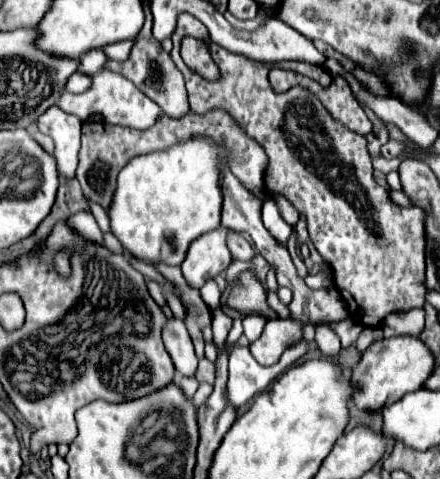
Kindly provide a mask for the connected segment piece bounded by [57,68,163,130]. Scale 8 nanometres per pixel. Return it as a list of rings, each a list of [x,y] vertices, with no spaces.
[[[103,68],[101,72],[91,76],[91,88],[77,94],[77,96],[63,96],[57,106],[69,114],[75,114],[81,120],[87,120],[91,114],[99,112],[105,116],[105,122],[109,124],[119,124],[119,126],[129,126],[129,128],[151,128],[155,124],[155,120],[159,120],[159,116],[163,114],[161,108],[149,100],[143,92],[139,92],[139,88],[135,88],[135,84],[131,84],[125,76],[115,74],[107,68]]]

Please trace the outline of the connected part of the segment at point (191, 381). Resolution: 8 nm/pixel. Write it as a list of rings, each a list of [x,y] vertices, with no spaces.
[[[175,376],[175,382],[179,382],[179,386],[183,388],[183,394],[187,396],[187,398],[191,398],[193,394],[195,394],[195,390],[197,390],[197,386],[199,386],[199,382],[195,380],[195,378],[185,378],[185,376]]]

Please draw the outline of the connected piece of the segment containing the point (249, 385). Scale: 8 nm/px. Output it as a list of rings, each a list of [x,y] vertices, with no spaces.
[[[307,342],[291,346],[277,364],[261,366],[251,356],[249,348],[233,346],[229,352],[229,380],[227,380],[227,400],[233,408],[245,406],[255,394],[263,392],[279,374],[283,374],[297,358],[307,352]]]

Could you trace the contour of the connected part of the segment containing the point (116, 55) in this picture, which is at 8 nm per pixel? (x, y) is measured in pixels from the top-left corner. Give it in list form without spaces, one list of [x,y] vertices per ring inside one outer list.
[[[123,40],[119,44],[107,44],[107,48],[103,48],[103,52],[109,60],[127,60],[131,46],[133,46],[133,40]]]

